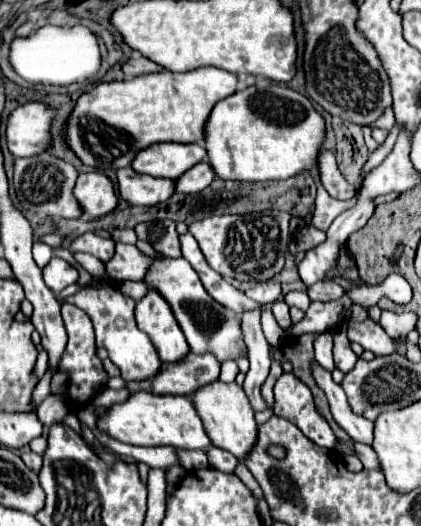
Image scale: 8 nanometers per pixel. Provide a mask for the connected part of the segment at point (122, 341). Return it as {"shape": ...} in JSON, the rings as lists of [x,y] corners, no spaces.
{"shape":[[[102,287],[102,289],[84,289],[74,297],[68,297],[66,301],[78,305],[82,311],[90,315],[96,331],[96,345],[108,349],[110,361],[122,371],[124,381],[136,383],[150,381],[160,371],[162,361],[156,353],[156,347],[152,345],[150,337],[138,329],[134,321],[134,305],[136,305],[134,299],[124,297],[116,287]]]}

